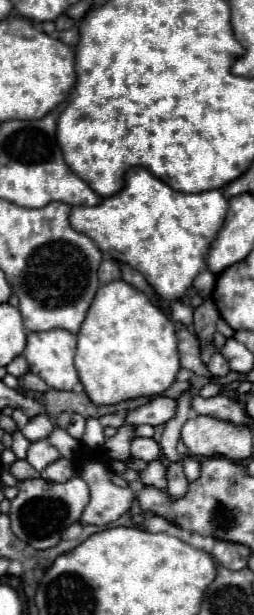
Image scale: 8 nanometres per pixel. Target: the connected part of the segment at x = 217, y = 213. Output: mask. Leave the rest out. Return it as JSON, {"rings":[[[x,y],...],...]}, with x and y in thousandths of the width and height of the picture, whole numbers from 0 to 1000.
{"rings":[[[524,272],[492,288],[492,304],[374,337],[287,337],[280,366],[335,379],[374,398],[461,424],[492,424],[555,441],[579,460],[665,489],[728,483],[760,454],[815,437],[807,418],[894,346],[894,324],[862,307],[807,314],[681,311],[587,278]]]}

